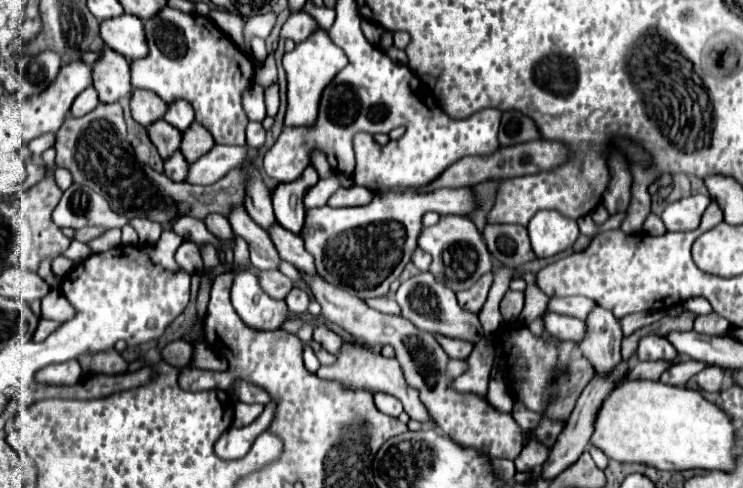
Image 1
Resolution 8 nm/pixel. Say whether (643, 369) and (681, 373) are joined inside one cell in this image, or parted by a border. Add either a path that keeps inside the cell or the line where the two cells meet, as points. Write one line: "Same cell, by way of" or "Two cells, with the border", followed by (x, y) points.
Two cells, with the border (660, 380), (661, 375), (666, 370), (668, 370), (668, 368), (671, 368), (672, 366), (675, 366), (676, 364), (685, 361), (686, 358)

